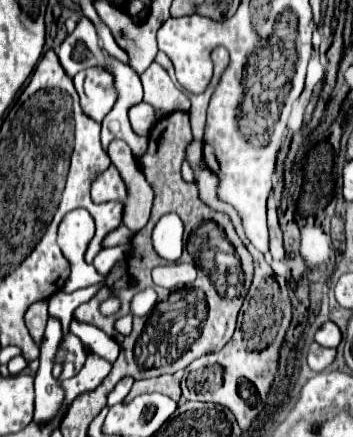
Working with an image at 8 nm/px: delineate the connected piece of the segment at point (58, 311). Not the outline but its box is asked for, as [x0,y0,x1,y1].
[48,286,100,334]

